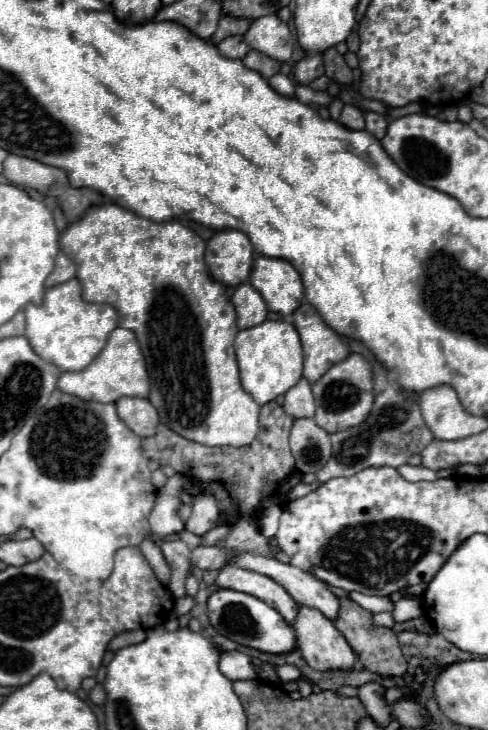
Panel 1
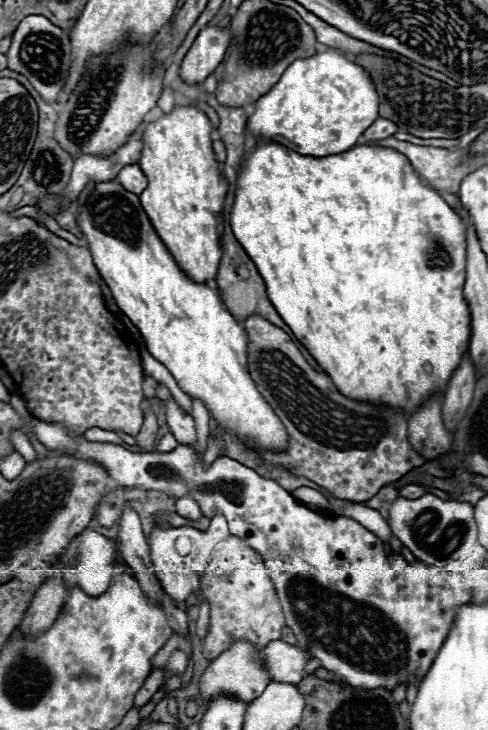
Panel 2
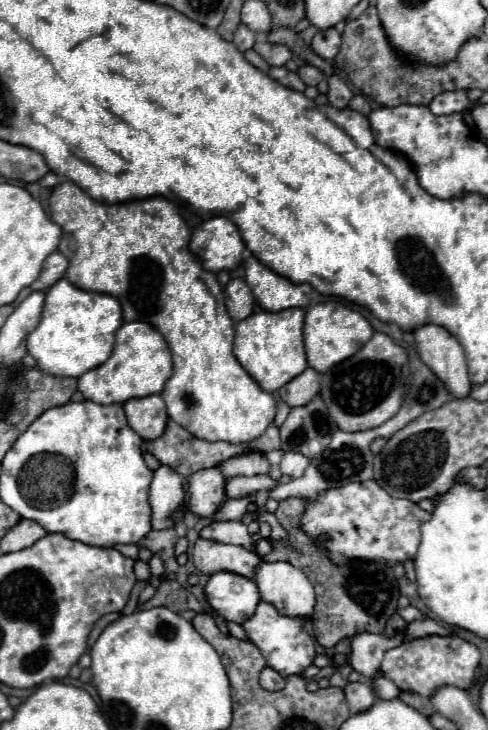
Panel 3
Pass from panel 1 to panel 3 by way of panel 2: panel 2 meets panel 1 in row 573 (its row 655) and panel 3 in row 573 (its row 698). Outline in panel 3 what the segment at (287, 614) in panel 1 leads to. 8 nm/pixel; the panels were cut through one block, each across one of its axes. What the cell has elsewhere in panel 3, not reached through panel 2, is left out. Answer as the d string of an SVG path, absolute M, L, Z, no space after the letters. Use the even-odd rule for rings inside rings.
M198 538L194 544L192 560L194 566L206 576L226 570L252 578L252 570L256 570L256 562L260 562L262 558L244 546L220 544L214 540Z

